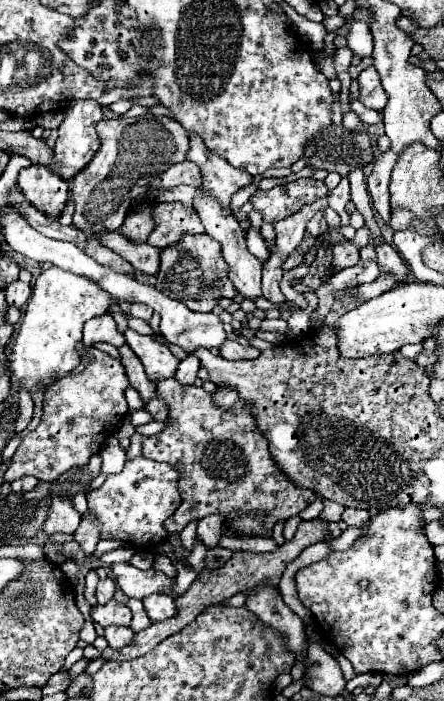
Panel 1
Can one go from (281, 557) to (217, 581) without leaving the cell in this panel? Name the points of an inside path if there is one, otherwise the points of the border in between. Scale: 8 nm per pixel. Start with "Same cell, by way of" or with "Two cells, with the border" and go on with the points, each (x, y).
Same cell, by way of (251, 579)

